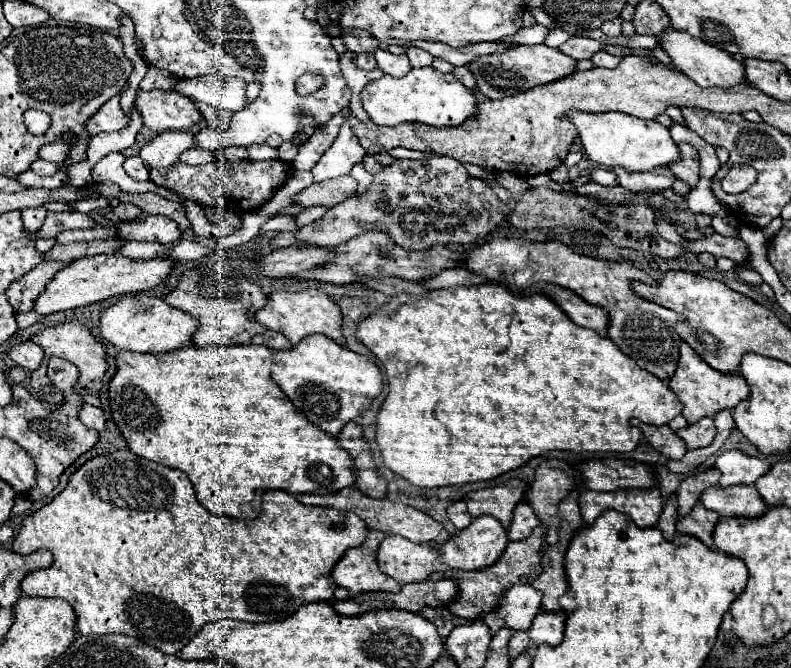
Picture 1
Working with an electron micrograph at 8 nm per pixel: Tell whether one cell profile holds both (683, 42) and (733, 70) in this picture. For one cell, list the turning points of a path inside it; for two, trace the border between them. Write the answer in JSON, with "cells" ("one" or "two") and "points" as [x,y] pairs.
{"cells":"one","points":[[707,62]]}

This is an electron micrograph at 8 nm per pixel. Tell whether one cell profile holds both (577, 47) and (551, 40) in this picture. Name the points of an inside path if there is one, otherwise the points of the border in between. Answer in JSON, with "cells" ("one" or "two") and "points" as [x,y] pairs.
{"cells":"two","points":[[558,48],[560,47],[560,44],[564,44],[564,42],[570,40],[570,38],[573,37],[573,35]]}

